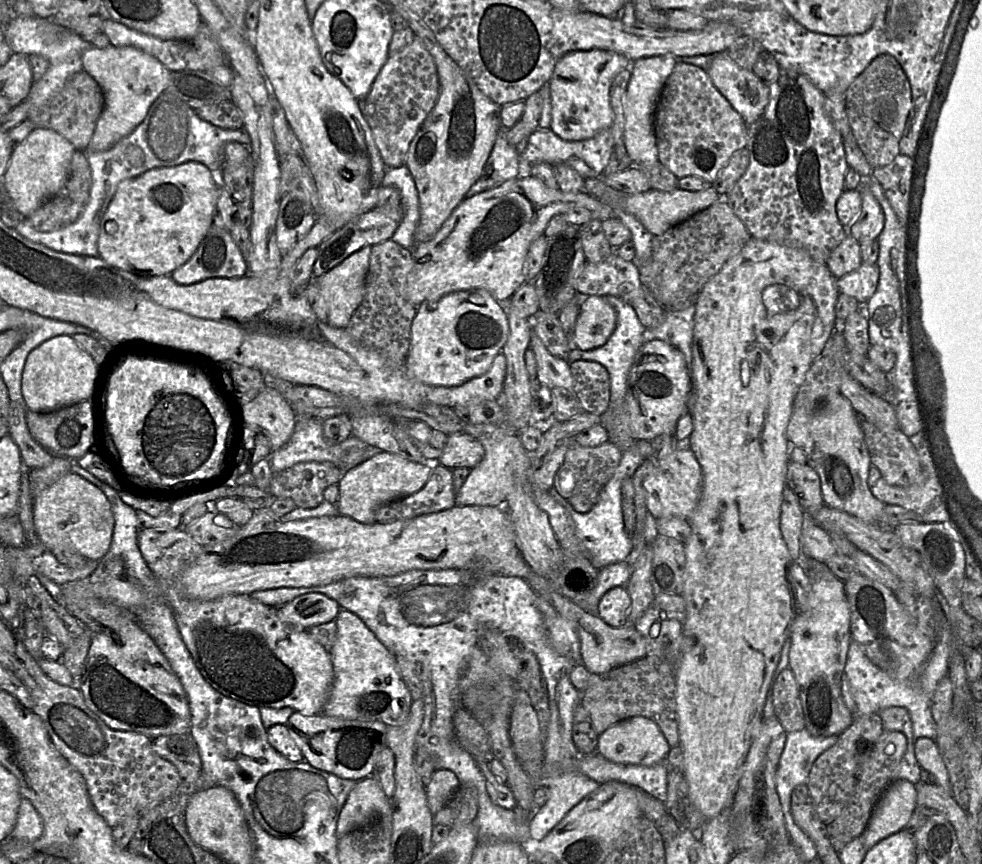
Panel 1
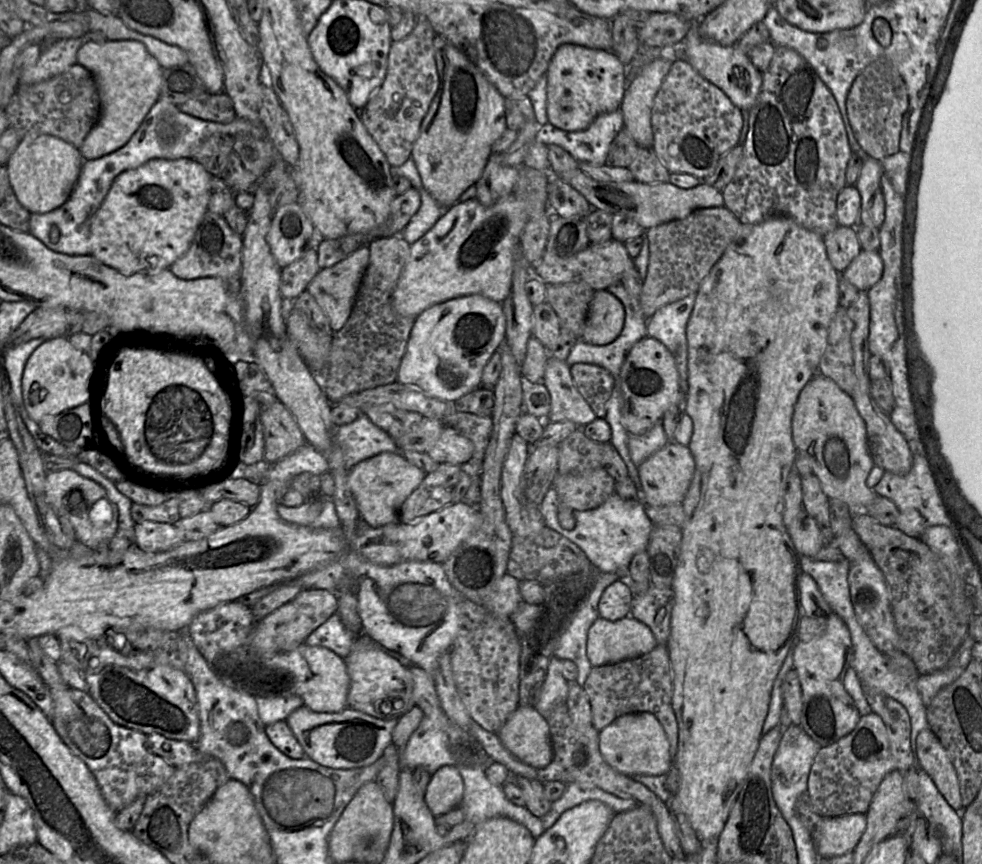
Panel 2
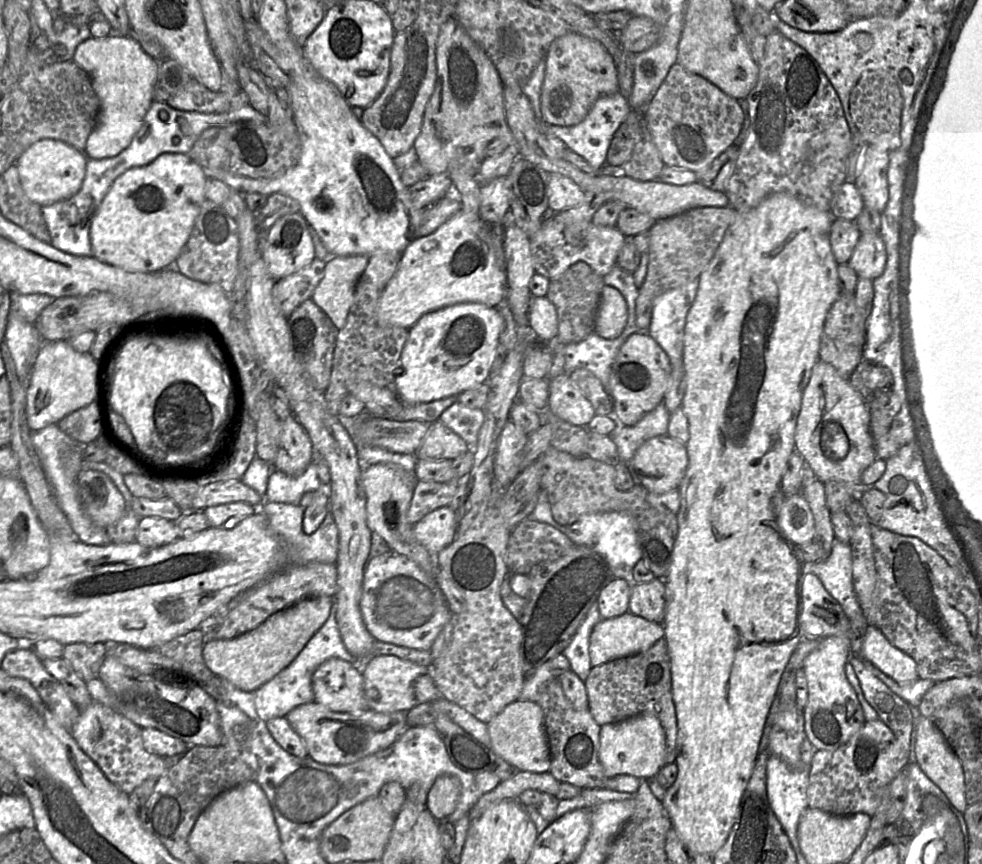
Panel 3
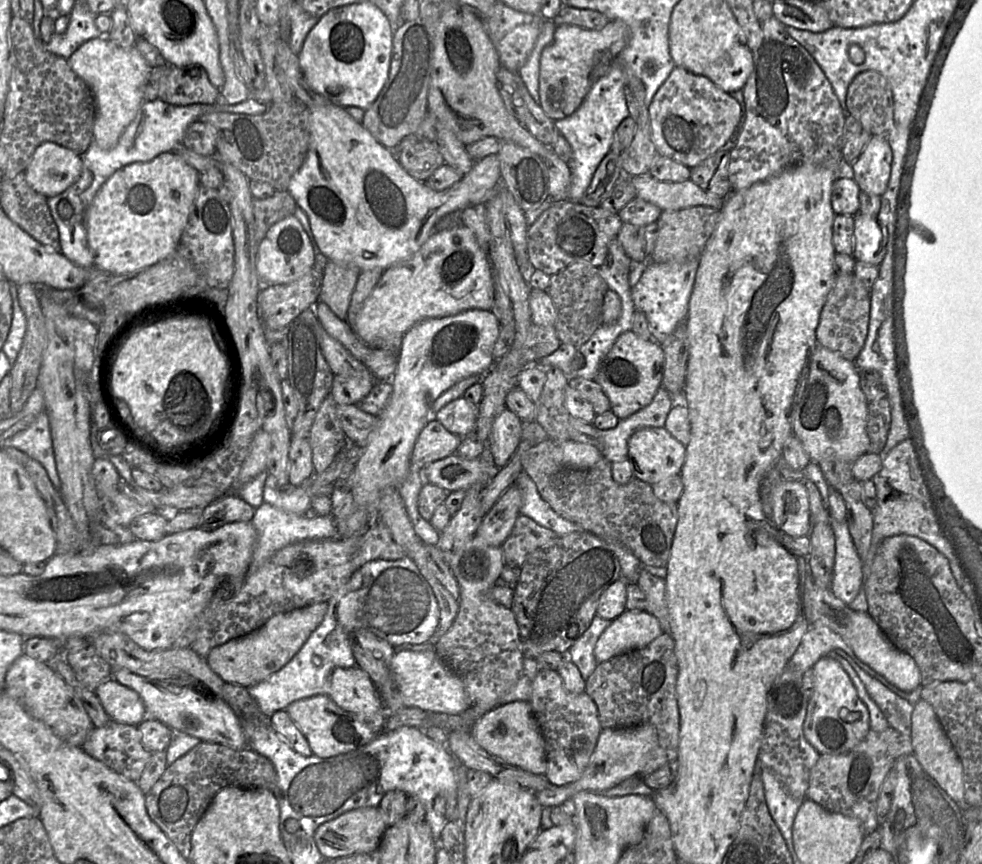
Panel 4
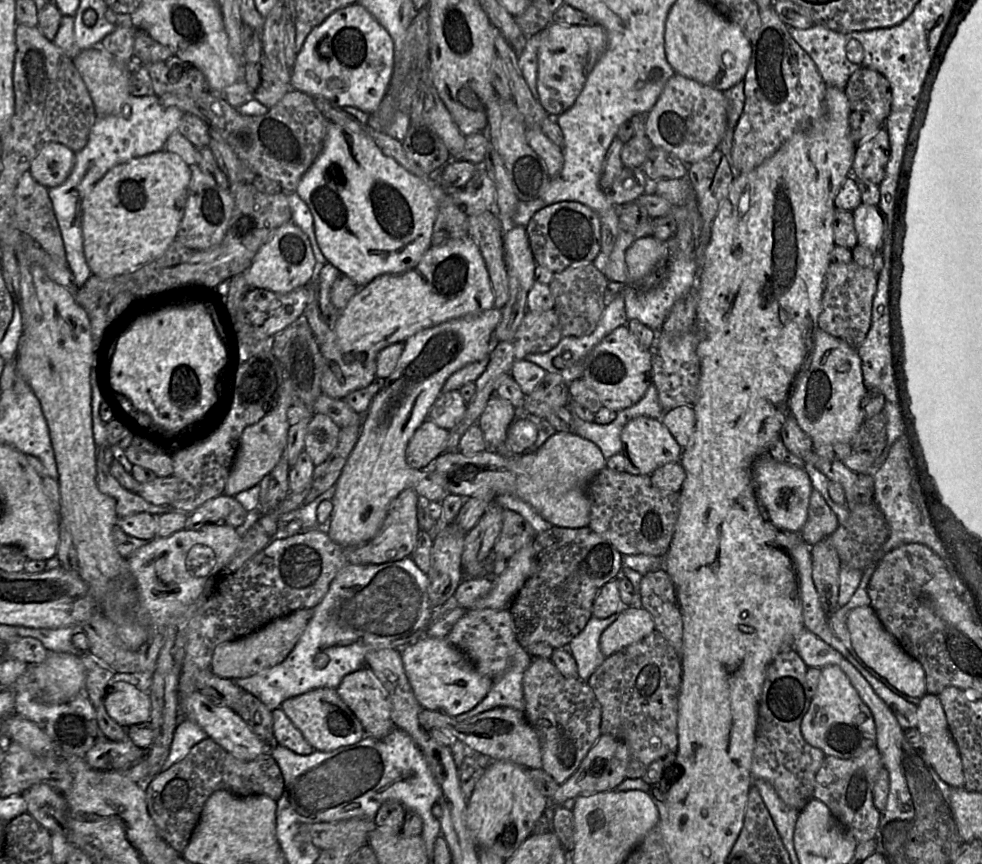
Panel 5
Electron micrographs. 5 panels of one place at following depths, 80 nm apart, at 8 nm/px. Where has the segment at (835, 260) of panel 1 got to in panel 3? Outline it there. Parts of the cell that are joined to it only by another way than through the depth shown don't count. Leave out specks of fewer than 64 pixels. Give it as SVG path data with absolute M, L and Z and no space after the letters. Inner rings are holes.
M841 218L833 219L830 227L830 246L838 264L847 264L860 238L855 221Z

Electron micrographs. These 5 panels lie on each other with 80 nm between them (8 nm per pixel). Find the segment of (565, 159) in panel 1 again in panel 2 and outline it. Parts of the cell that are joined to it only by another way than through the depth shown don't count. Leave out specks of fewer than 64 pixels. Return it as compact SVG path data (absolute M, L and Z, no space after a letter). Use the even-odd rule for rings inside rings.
M620 109L599 115L586 129L564 131L549 122L539 127L535 141L545 145L558 145L577 162L588 162L594 166L605 165L609 147L624 127Z

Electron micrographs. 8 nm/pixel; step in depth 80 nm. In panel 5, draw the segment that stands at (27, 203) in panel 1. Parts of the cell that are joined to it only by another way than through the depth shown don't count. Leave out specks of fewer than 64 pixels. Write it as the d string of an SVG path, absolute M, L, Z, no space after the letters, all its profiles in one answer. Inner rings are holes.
M50 142L44 145L34 160L29 172L46 188L61 185L70 175L75 164L75 153L63 144Z

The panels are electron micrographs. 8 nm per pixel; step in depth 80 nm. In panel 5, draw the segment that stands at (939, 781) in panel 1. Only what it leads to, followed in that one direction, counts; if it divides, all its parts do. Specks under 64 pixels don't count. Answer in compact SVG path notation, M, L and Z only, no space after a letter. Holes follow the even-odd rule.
M925 694L917 704L917 724L922 737L922 752L939 777L951 788L964 786L963 767L957 744L949 730L946 715L938 695Z

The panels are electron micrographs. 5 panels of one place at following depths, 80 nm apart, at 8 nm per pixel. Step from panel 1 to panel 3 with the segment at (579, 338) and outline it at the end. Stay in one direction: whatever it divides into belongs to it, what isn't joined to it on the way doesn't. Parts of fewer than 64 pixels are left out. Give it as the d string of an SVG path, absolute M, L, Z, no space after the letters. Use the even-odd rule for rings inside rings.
M604 286L597 312L594 333L604 339L615 339L623 331L627 321L627 306L620 292Z

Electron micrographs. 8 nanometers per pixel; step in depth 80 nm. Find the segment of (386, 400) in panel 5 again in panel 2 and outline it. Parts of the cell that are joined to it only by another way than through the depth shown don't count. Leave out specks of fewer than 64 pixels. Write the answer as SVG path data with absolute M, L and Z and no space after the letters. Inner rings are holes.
M472 294L434 305L415 318L397 381L454 403L481 386L482 372L505 338L506 318L501 303Z

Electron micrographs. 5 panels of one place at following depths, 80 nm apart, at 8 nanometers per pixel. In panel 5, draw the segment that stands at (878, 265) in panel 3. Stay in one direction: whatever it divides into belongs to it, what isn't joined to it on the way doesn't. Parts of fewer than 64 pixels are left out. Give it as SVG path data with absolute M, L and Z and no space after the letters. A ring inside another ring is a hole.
M861 203L852 211L852 213L857 234L857 244L866 247L873 252L881 252L883 246L883 232L886 230L886 224L883 223L883 218L885 217L883 211L878 205Z

